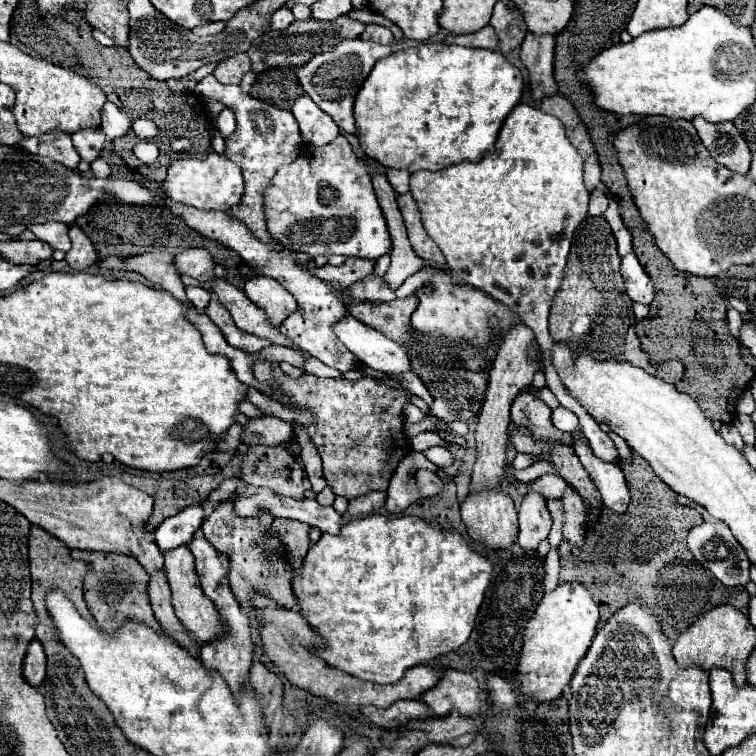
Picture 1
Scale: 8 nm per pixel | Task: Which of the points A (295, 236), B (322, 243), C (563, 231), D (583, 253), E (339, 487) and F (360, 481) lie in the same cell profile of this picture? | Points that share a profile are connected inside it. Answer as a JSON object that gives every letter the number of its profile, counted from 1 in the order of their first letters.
{"A":1,"B":1,"C":2,"D":3,"E":4,"F":4}

